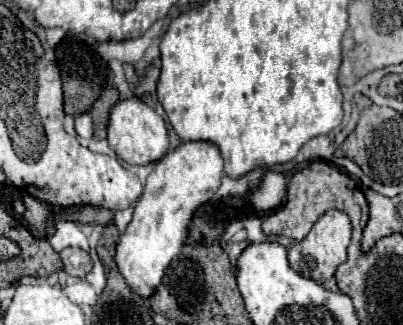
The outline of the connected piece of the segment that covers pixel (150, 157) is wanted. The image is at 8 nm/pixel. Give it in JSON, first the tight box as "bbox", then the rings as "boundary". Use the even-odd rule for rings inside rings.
{"bbox":[107,98,169,164],"boundary":[[[125,98],[113,106],[109,116],[107,140],[109,140],[109,146],[115,150],[115,154],[127,164],[159,162],[169,148],[169,132],[163,118],[153,108],[143,104],[139,98]]]}

